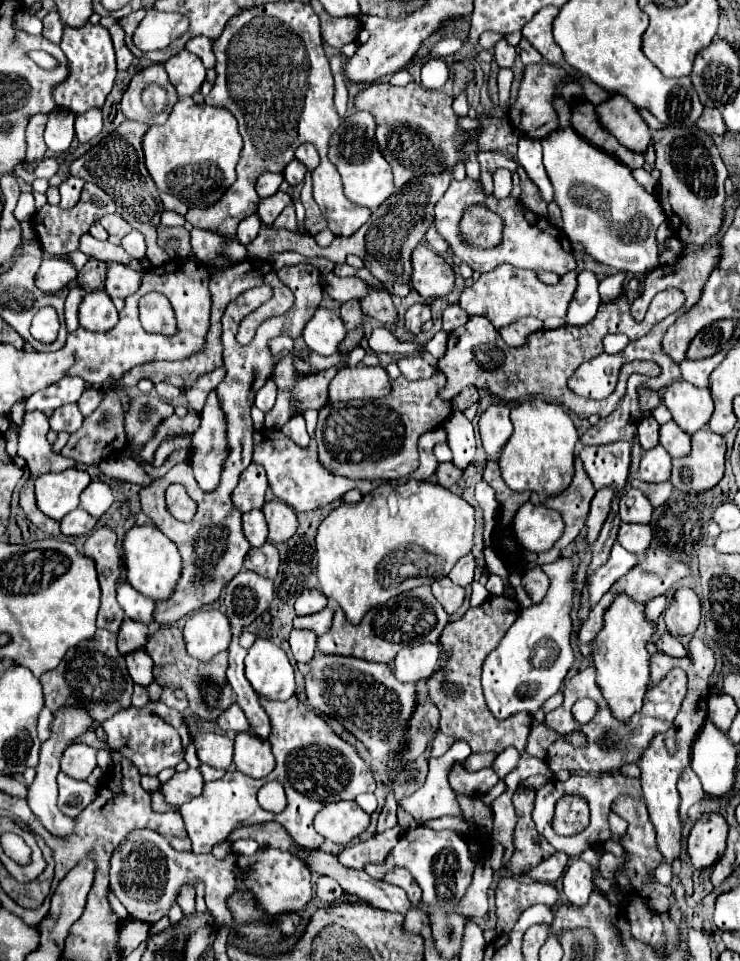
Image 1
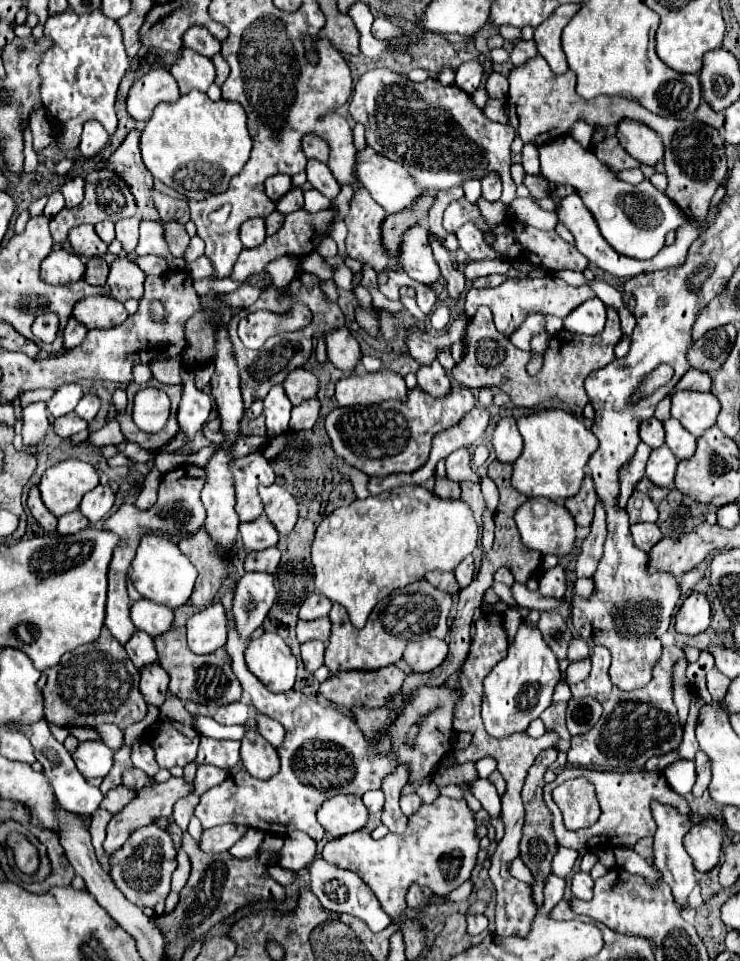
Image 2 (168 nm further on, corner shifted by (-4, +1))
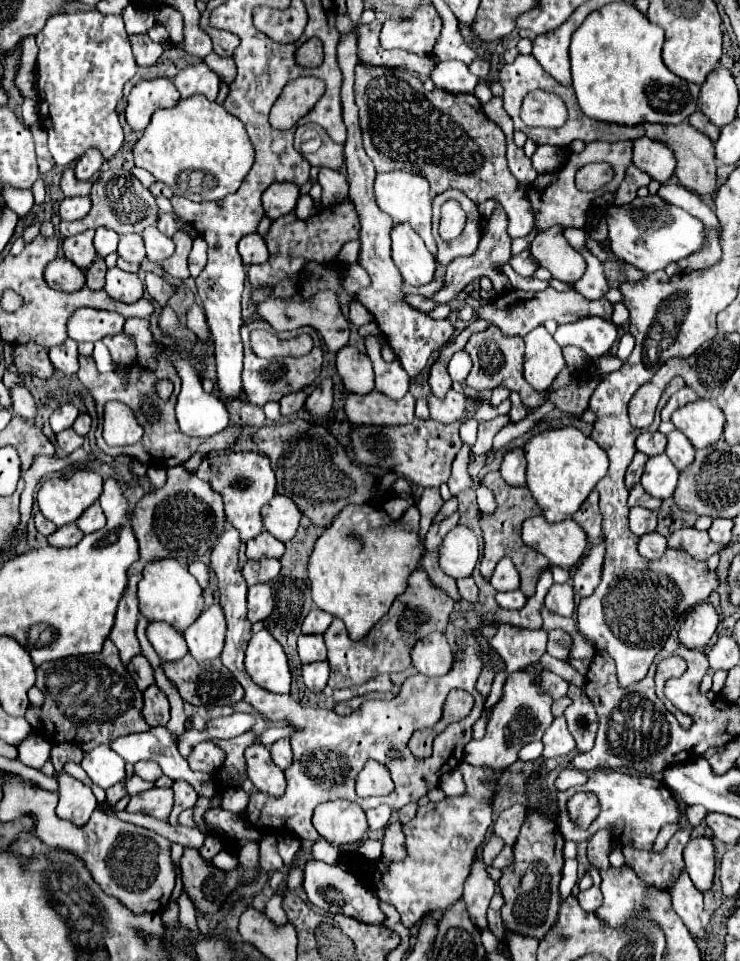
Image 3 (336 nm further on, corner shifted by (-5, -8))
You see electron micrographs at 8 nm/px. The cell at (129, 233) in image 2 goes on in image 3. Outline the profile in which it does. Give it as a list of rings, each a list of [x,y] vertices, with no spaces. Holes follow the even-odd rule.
[[[126,234],[118,242],[118,254],[126,262],[142,262],[144,260],[144,244],[140,234]]]

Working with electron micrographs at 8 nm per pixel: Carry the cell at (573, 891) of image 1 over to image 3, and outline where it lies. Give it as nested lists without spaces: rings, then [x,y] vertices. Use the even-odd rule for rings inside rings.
[[[592,886],[592,888],[588,888],[588,890],[578,892],[578,902],[580,902],[580,906],[582,906],[586,912],[594,912],[594,910],[602,904],[602,892],[600,892],[600,888]]]

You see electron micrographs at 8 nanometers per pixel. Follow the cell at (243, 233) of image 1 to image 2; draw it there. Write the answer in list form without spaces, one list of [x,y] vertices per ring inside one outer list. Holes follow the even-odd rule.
[[[261,217],[245,221],[241,225],[241,241],[245,249],[259,247],[265,241],[265,221]]]

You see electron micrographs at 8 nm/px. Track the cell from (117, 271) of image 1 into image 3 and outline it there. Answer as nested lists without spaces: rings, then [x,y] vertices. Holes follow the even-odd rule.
[[[118,266],[108,268],[104,290],[106,290],[108,296],[112,296],[114,300],[126,302],[126,304],[130,304],[130,302],[134,302],[134,300],[140,300],[140,298],[144,296],[144,284],[142,284],[142,280],[138,278],[138,274],[124,272],[124,270],[120,270]]]

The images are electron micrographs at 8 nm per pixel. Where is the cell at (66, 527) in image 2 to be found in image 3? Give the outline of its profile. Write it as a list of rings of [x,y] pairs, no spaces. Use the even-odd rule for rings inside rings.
[[[66,524],[66,526],[60,526],[54,534],[50,534],[48,542],[50,546],[56,546],[56,548],[68,548],[68,546],[76,546],[82,538],[84,538],[84,532],[76,524]]]

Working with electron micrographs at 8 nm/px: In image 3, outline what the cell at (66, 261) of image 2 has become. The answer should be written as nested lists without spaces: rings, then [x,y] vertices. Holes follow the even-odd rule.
[[[56,258],[46,266],[44,280],[54,290],[76,292],[86,284],[86,272],[66,258]]]

